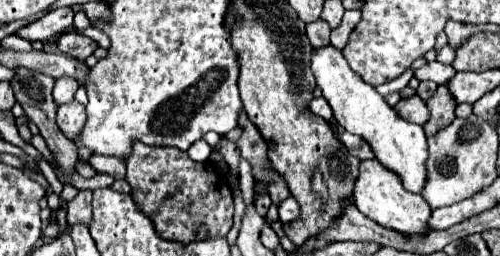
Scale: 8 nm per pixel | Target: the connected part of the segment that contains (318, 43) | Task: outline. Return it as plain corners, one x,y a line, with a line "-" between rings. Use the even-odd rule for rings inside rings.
322,19
308,23
308,25
306,25
306,35
308,35
310,45
312,45
314,49
326,47
326,45
330,43
330,27
328,27
328,23
324,23

